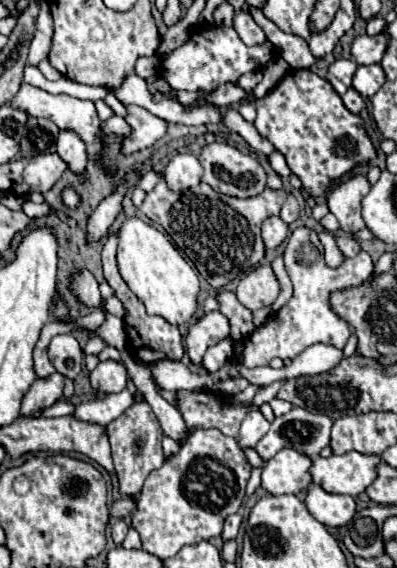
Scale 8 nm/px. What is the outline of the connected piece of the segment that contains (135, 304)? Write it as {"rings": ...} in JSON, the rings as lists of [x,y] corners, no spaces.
{"rings":[[[110,236],[104,244],[104,250],[102,250],[102,264],[104,264],[104,278],[106,282],[116,290],[116,296],[122,300],[124,308],[126,308],[126,330],[128,330],[128,344],[126,348],[130,350],[130,354],[134,354],[140,362],[144,364],[152,364],[152,362],[158,362],[158,360],[180,360],[184,356],[184,344],[182,344],[182,336],[178,332],[176,326],[172,324],[166,324],[166,320],[162,320],[160,316],[148,316],[146,314],[146,308],[142,308],[142,302],[134,296],[134,292],[130,292],[130,288],[126,286],[126,282],[122,280],[122,276],[118,274],[118,268],[116,268],[116,244],[118,244],[118,238],[116,236]]]}

